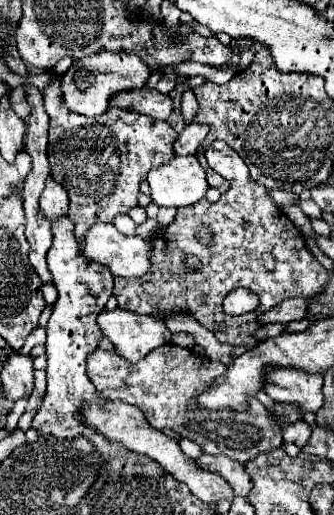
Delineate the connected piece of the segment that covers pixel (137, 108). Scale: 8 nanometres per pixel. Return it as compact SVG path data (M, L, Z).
M131 89L131 91L121 91L109 101L111 107L123 107L131 109L135 113L149 115L153 119L167 119L173 111L173 101L169 95L159 93L157 89Z

